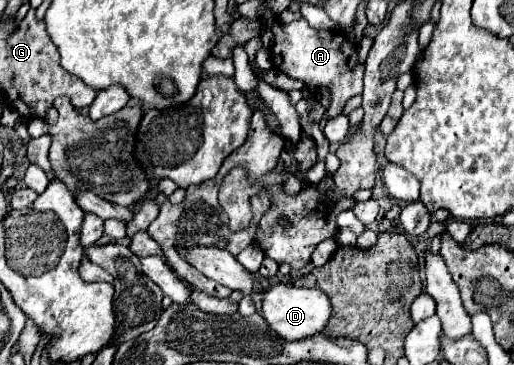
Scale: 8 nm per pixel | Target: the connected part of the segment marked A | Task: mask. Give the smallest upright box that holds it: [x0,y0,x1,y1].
[271,19,363,117]

